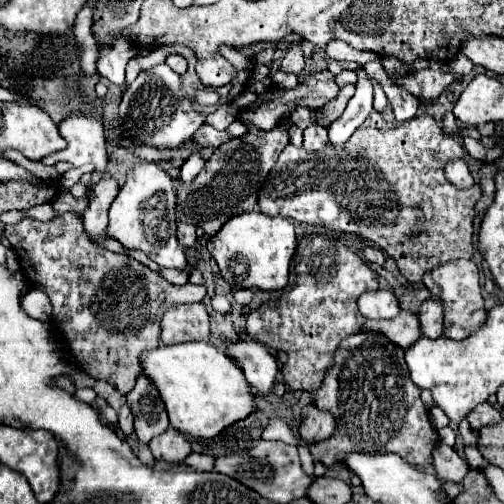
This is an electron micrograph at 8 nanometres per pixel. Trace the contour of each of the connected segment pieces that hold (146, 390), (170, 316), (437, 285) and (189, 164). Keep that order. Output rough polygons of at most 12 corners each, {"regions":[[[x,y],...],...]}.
{"regions":[[[144,375],[126,395],[134,433],[148,443],[170,423],[162,399]],[[202,303],[170,305],[160,345],[208,341]],[[450,261],[422,283],[444,301],[444,335],[468,337],[486,315],[472,261]],[[198,153],[184,161],[180,181],[190,183],[202,167],[204,159]]]}

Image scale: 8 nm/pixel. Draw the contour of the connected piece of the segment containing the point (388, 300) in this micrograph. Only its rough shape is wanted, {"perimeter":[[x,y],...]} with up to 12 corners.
{"perimeter":[[388,289],[364,293],[358,309],[366,319],[392,319],[398,297]]}

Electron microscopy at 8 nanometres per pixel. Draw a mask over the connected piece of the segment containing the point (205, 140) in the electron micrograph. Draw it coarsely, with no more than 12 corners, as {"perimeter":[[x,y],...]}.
{"perimeter":[[202,125],[192,141],[198,147],[218,147],[226,143],[226,131]]}

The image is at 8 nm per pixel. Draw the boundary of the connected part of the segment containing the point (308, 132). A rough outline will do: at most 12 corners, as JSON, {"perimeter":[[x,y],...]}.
{"perimeter":[[326,127],[304,129],[304,149],[320,153],[328,145]]}

